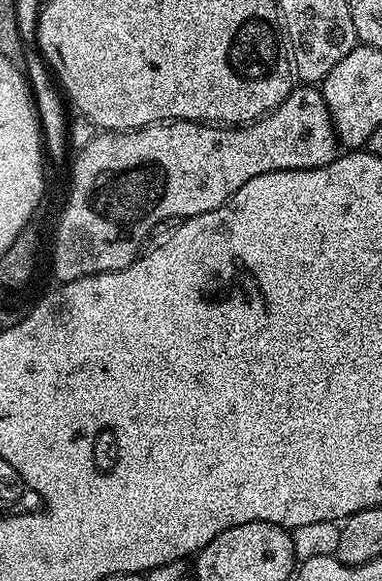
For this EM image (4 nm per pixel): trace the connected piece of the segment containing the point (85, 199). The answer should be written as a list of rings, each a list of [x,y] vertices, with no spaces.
[[[296,86],[275,110],[267,112],[259,120],[253,120],[251,124],[217,126],[199,120],[169,120],[162,124],[151,124],[145,128],[133,128],[130,132],[104,130],[93,135],[92,141],[84,148],[79,149],[75,155],[76,161],[72,164],[72,193],[69,194],[68,205],[65,206],[64,213],[60,216],[60,229],[56,232],[56,249],[52,252],[52,268],[56,271],[57,281],[60,282],[77,280],[83,276],[93,276],[99,272],[113,272],[119,268],[127,268],[137,256],[141,255],[142,249],[145,247],[144,239],[147,241],[151,237],[152,228],[158,226],[158,222],[171,217],[187,218],[206,214],[210,210],[222,206],[233,194],[242,190],[242,186],[246,186],[246,182],[250,182],[250,178],[258,178],[258,174],[326,166],[330,161],[335,160],[338,155],[338,141],[336,130],[330,118],[330,110],[324,101],[323,91],[316,86]]]

